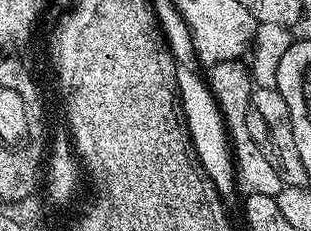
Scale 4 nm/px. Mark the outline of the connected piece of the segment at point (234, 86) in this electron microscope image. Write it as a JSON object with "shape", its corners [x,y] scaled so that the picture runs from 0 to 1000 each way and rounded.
{"shape":[[[768,255],[723,260],[717,273],[691,273],[672,290],[659,325],[678,394],[691,411],[691,433],[704,446],[704,468],[717,494],[717,528],[736,554],[736,597],[749,623],[749,684],[762,727],[762,805],[772,831],[810,844],[814,835],[852,835],[855,844],[887,844],[913,810],[904,766],[891,766],[878,714],[839,662],[826,610],[794,554],[801,489],[801,437],[814,390],[807,312],[791,268]]]}

